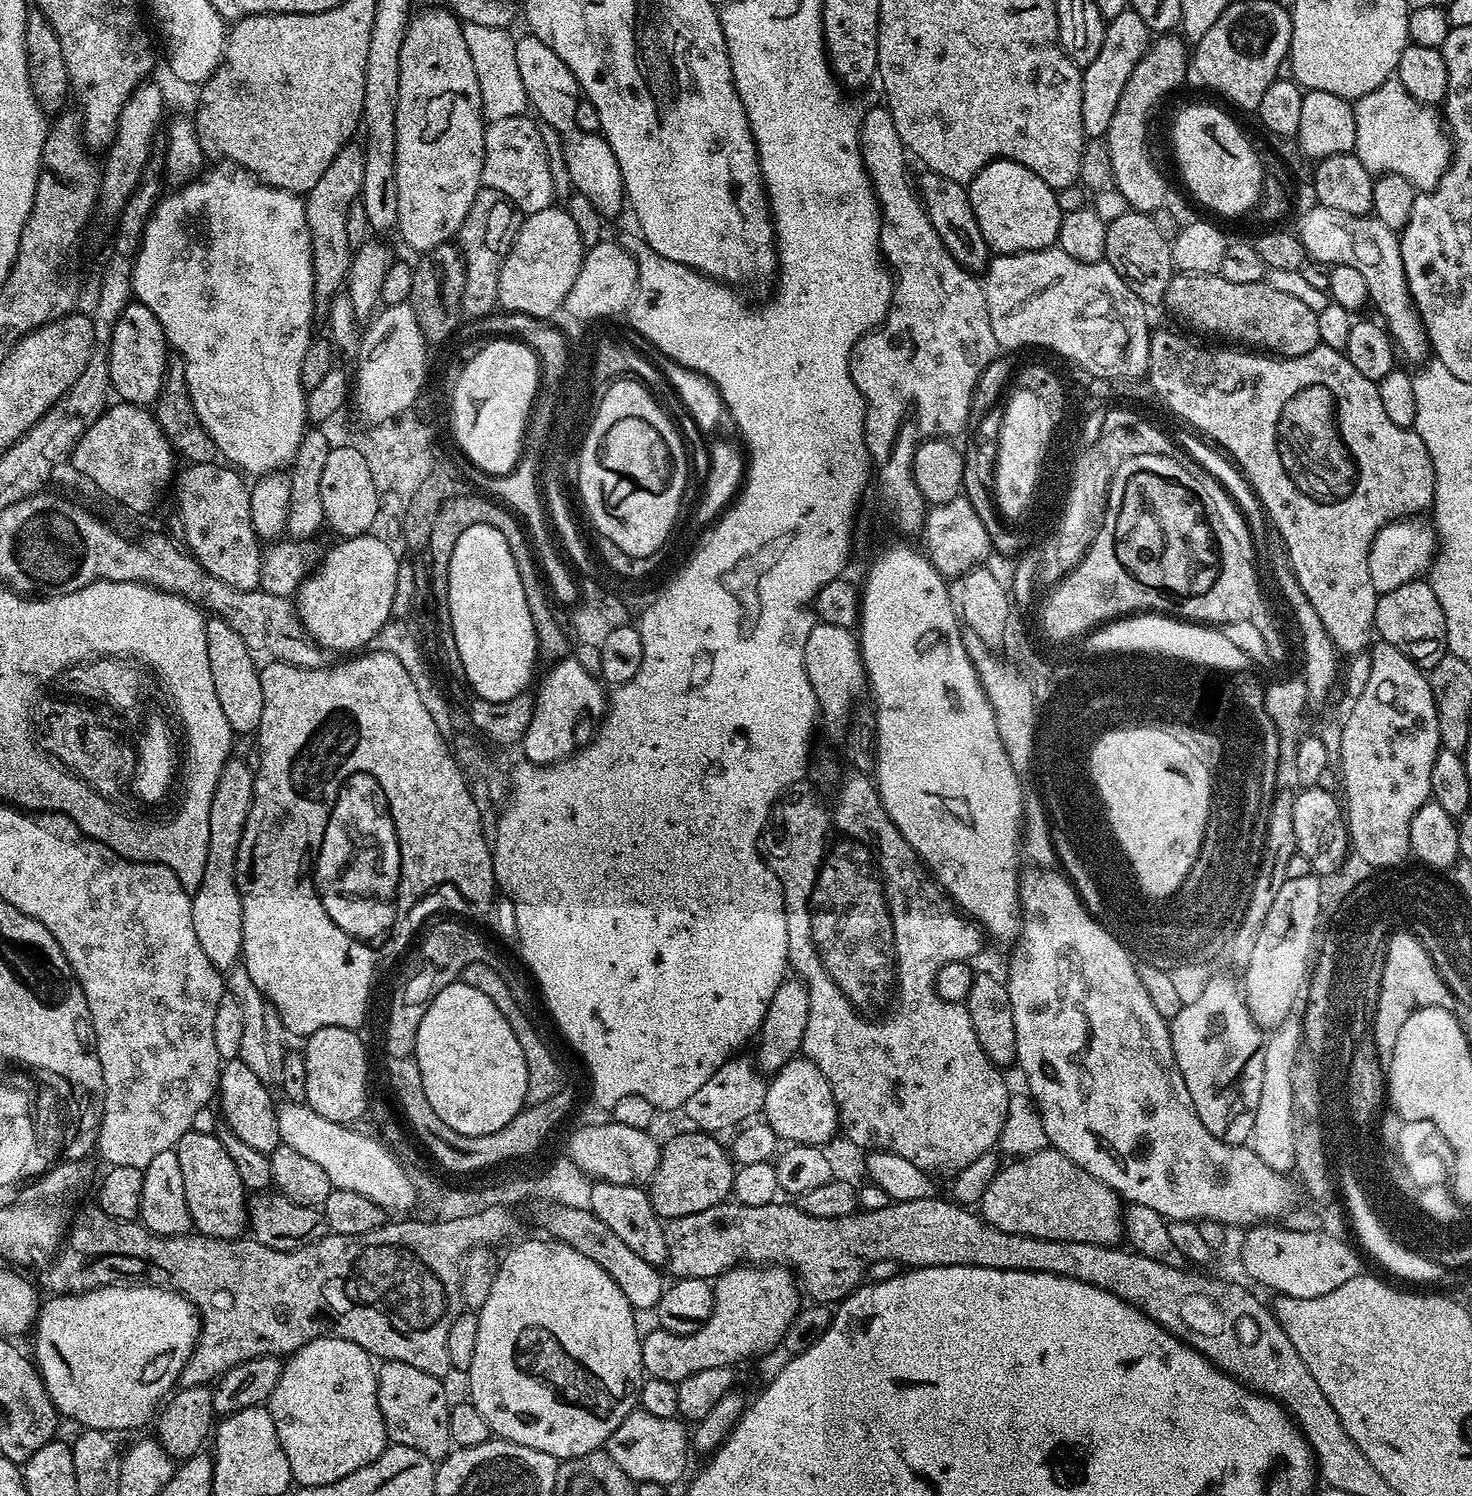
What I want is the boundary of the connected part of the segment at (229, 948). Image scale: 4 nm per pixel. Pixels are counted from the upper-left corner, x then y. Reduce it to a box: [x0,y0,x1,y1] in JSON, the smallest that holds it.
[191,758,256,970]

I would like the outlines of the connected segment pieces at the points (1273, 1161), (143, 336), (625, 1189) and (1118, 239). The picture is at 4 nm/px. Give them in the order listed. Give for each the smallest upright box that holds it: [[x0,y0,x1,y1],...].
[[1250,1016,1297,1173],[108,303,170,405],[590,1182,667,1269],[1104,210,1174,306]]

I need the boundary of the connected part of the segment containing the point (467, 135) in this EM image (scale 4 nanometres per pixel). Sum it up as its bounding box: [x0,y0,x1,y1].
[396,7,486,252]

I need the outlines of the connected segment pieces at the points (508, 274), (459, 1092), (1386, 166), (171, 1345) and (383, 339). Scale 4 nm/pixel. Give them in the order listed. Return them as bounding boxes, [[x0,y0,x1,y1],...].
[[495,206,586,318],[414,982,526,1134],[1354,78,1452,190],[31,1282,202,1434],[354,304,423,419]]

